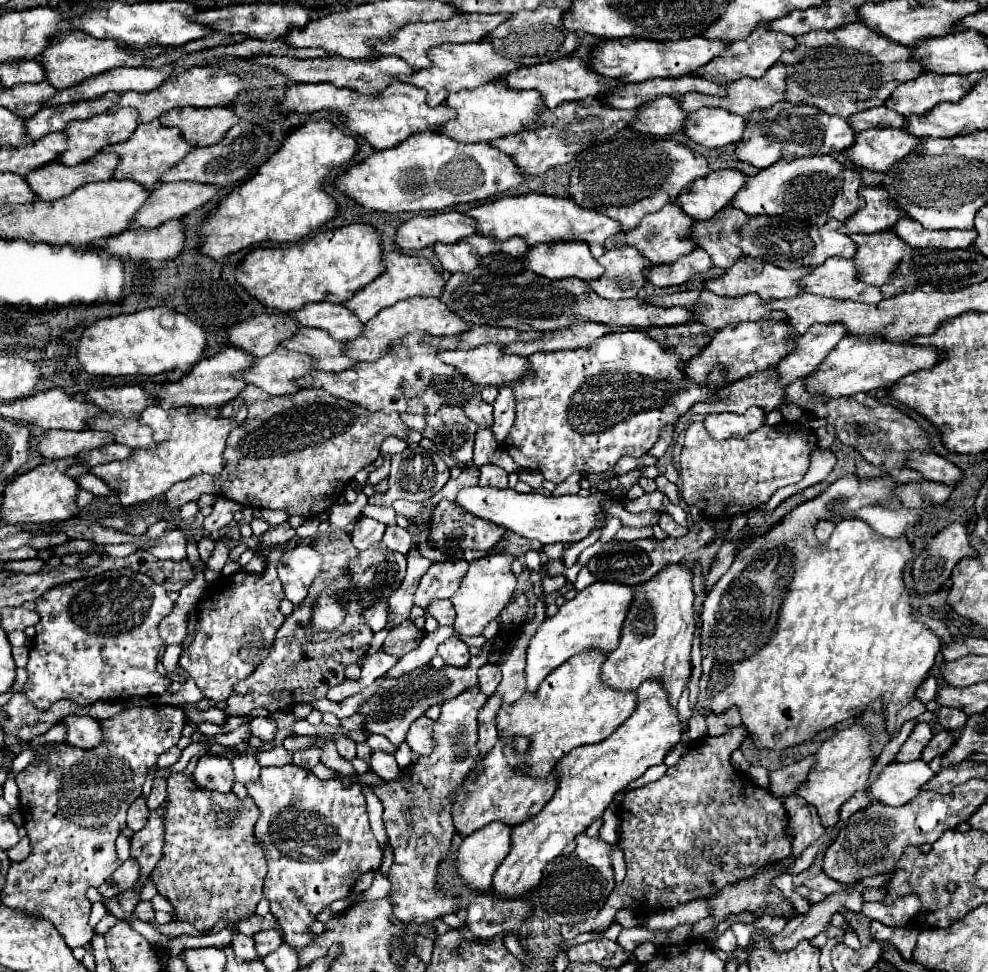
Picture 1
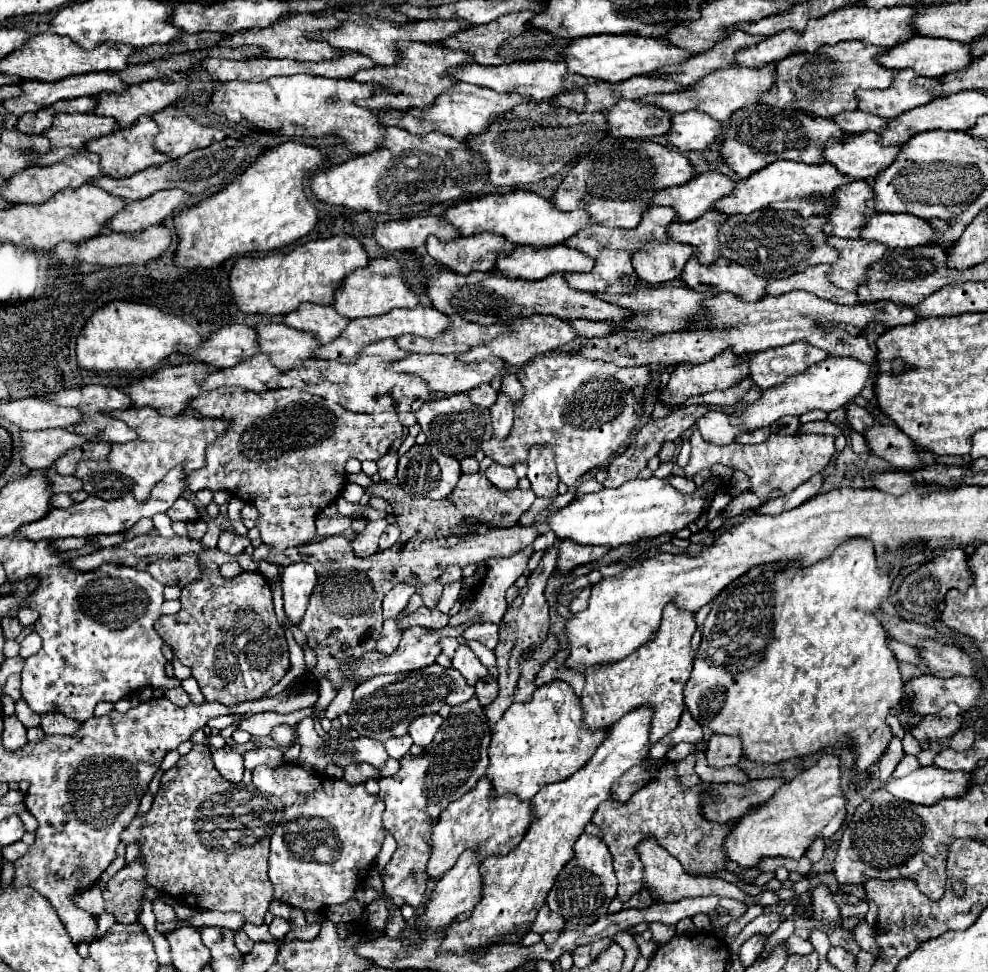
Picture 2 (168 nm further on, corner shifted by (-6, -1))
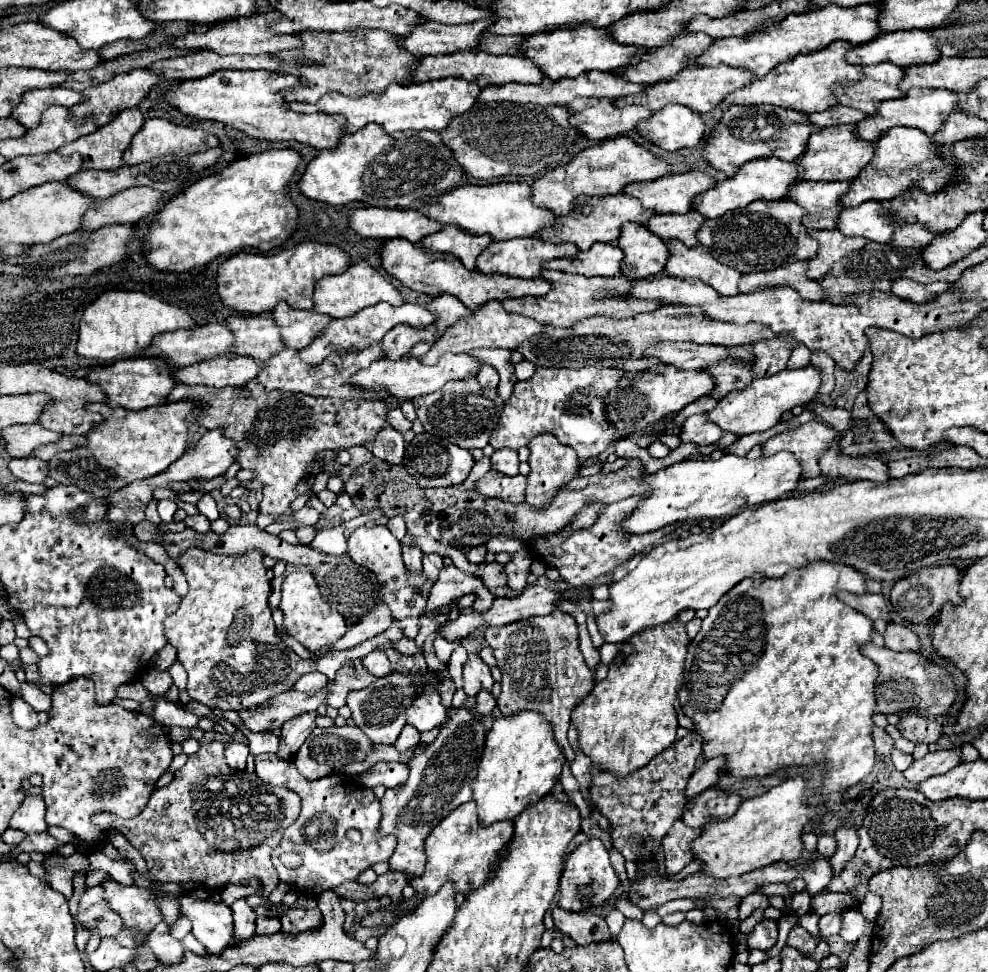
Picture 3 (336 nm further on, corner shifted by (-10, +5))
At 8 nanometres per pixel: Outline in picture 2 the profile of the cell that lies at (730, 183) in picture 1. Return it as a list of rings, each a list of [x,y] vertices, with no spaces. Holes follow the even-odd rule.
[[[708,171],[700,173],[696,181],[688,181],[688,185],[672,187],[672,189],[660,189],[660,193],[654,195],[654,205],[670,205],[676,209],[680,221],[696,221],[702,217],[706,211],[714,207],[714,203],[736,187],[736,181],[730,177],[718,173],[718,171]]]

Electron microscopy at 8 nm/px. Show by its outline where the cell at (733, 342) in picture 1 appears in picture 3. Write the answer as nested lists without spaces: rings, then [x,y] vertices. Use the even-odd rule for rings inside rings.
[[[656,365],[646,371],[624,373],[618,385],[606,395],[604,409],[608,423],[612,423],[620,437],[640,437],[646,433],[646,427],[658,423],[666,415],[674,415],[684,409],[688,403],[708,395],[714,387],[714,379],[704,371],[680,371],[668,365]]]

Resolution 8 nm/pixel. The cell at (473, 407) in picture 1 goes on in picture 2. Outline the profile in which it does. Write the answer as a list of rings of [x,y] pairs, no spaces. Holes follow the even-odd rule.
[[[488,383],[488,385],[478,385],[476,389],[472,389],[472,391],[468,393],[468,397],[470,397],[470,401],[472,401],[474,405],[484,407],[484,409],[490,409],[490,407],[496,403],[498,393],[496,393],[494,387]]]

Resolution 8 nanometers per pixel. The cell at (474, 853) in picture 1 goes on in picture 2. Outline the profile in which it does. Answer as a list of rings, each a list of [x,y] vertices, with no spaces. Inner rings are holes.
[[[468,849],[464,851],[458,861],[454,863],[454,867],[450,871],[444,873],[444,877],[436,883],[430,901],[426,905],[424,915],[420,917],[420,925],[428,925],[432,931],[440,931],[444,929],[452,919],[456,919],[456,915],[460,913],[468,913],[474,911],[476,905],[482,901],[482,875],[480,875],[480,855],[478,849]]]

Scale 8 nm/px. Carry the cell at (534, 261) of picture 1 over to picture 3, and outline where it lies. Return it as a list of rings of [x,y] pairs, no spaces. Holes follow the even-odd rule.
[[[508,239],[508,241],[492,241],[480,255],[480,259],[476,259],[476,271],[482,273],[502,273],[502,275],[512,275],[512,277],[520,277],[520,279],[532,279],[536,275],[540,275],[542,269],[542,261],[550,261],[550,259],[558,259],[558,257],[572,257],[576,255],[576,247],[572,247],[572,243],[546,243],[542,239]]]

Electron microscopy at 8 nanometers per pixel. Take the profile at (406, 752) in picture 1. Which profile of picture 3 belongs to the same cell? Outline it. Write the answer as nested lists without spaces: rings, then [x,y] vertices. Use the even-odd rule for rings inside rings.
[[[376,763],[370,771],[362,773],[362,785],[374,789],[376,785],[384,785],[386,789],[394,789],[404,785],[408,779],[410,767],[404,763]]]

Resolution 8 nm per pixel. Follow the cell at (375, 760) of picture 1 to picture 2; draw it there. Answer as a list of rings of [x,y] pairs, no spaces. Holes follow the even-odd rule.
[[[312,717],[302,719],[302,721],[298,723],[296,731],[298,731],[298,743],[302,745],[302,753],[300,753],[298,763],[300,763],[304,769],[308,769],[310,773],[320,773],[320,775],[322,775],[324,769],[326,769],[326,765],[330,765],[330,763],[334,763],[334,765],[338,765],[338,767],[346,767],[350,761],[356,761],[356,763],[364,761],[364,763],[374,765],[378,771],[382,771],[384,765],[386,765],[388,753],[386,753],[384,745],[382,745],[380,741],[376,741],[376,739],[358,737],[358,739],[352,739],[352,741],[346,741],[346,739],[342,737],[342,739],[332,741],[332,743],[322,741],[322,739],[318,737],[318,733],[314,731],[314,721],[312,721]]]

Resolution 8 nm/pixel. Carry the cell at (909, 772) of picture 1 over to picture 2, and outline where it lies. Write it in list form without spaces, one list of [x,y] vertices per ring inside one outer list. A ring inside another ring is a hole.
[[[920,767],[900,779],[890,779],[884,789],[890,791],[894,797],[920,803],[920,805],[934,805],[942,797],[956,797],[968,789],[970,773],[960,771],[944,771],[938,767]]]

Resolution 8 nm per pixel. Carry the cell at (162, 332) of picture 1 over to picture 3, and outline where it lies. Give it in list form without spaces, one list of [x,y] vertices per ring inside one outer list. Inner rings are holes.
[[[106,291],[84,309],[76,351],[82,357],[104,361],[136,357],[140,351],[150,347],[154,335],[176,329],[192,329],[195,326],[190,315],[180,307],[164,303],[142,291]]]

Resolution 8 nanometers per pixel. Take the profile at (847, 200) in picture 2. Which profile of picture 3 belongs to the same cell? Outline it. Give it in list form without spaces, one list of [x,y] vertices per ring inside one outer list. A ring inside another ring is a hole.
[[[798,181],[790,187],[788,197],[806,209],[802,223],[812,229],[836,229],[836,215],[844,209],[840,199],[848,191],[848,181],[836,183],[816,183],[816,181]]]

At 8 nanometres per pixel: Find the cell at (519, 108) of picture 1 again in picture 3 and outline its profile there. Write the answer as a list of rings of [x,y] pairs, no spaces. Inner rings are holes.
[[[436,79],[436,81],[424,81],[424,83],[412,83],[412,85],[398,85],[392,83],[386,87],[386,91],[378,95],[364,95],[360,99],[352,99],[340,93],[328,93],[324,99],[320,99],[316,105],[310,103],[292,103],[290,109],[296,113],[326,113],[326,115],[342,115],[346,117],[346,131],[356,133],[368,123],[378,123],[384,131],[404,131],[404,129],[444,129],[454,115],[460,115],[468,111],[476,103],[476,95],[480,93],[480,87],[476,83],[468,83],[464,79]]]

